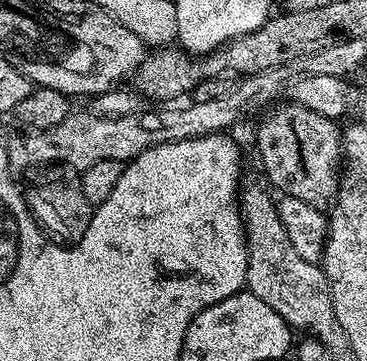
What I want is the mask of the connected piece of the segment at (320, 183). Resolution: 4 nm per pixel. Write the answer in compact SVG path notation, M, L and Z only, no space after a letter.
M285 102L285 105L283 105L282 108L275 109L274 112L271 113L270 116L257 128L257 152L261 155L262 166L265 167L266 178L264 177L264 179L268 181L270 185L273 183L274 186L278 188L278 193L294 196L295 198L299 198L299 202L307 202L311 206L315 206L322 210L328 209L330 205L332 205L334 198L337 197L337 190L341 182L341 170L343 167L343 153L341 150L341 137L343 132L340 127L338 129L337 127L339 127L338 121L327 118L323 114L315 114L315 110L305 108L302 104Z

